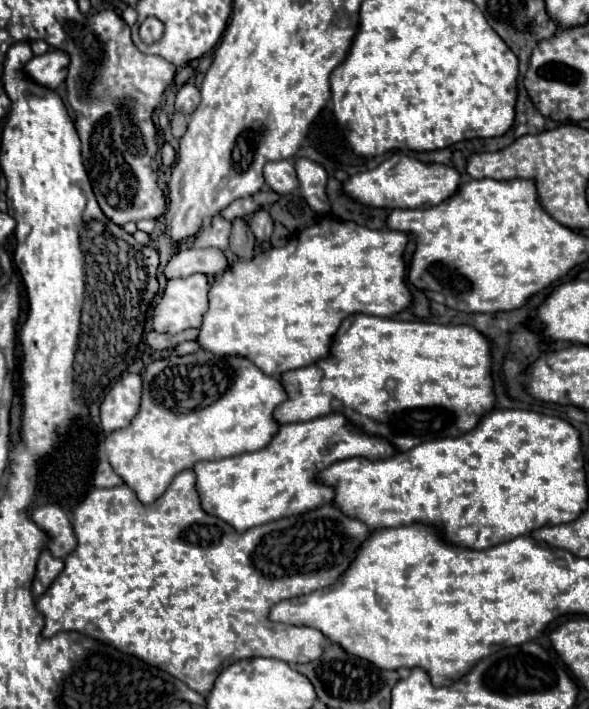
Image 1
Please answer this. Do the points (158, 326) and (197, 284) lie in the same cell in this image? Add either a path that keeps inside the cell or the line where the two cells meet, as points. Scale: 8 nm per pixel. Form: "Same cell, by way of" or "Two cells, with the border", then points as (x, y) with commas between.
Same cell, by way of (174, 303)

